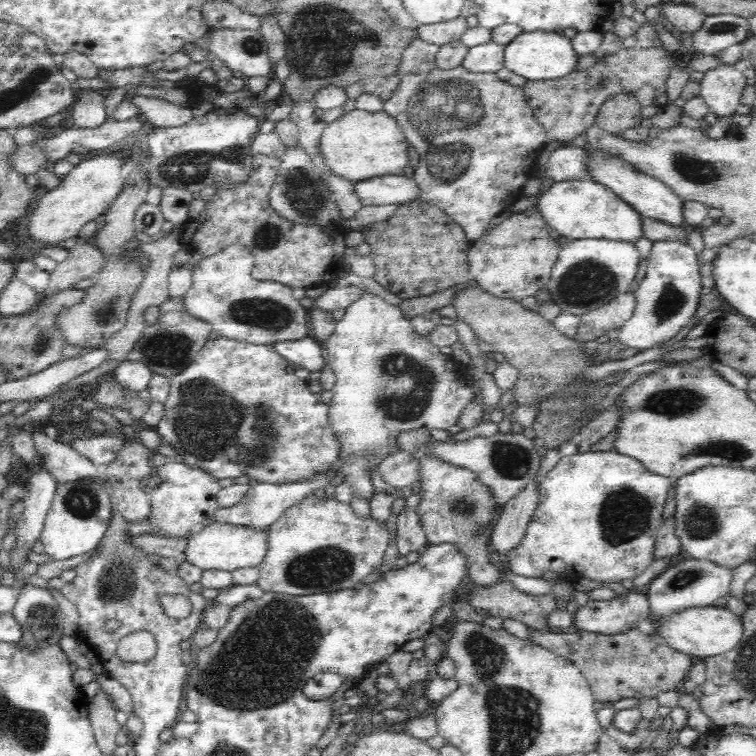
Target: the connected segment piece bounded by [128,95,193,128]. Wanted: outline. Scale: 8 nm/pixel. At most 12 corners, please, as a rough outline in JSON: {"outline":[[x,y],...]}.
{"outline":[[128,97],[154,127],[182,126],[191,110],[161,99]]}

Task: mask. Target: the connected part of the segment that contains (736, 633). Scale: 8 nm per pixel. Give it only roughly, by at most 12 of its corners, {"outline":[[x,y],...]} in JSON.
{"outline":[[725,606],[668,617],[661,638],[697,661],[730,652],[742,617]]}

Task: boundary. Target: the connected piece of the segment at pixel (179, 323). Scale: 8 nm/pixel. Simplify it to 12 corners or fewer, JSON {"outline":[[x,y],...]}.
{"outline":[[168,296],[122,358],[153,373],[180,374],[204,348],[211,324],[191,316]]}

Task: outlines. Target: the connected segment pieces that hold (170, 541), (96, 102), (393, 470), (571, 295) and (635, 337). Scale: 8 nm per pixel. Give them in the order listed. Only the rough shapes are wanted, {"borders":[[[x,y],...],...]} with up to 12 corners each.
{"borders":[[[133,536],[144,554],[184,559],[187,537]],[[84,90],[70,108],[77,129],[102,126],[106,93]],[[406,452],[379,466],[392,496],[419,480],[420,464]],[[572,240],[548,296],[581,317],[627,293],[640,264],[626,242]],[[653,244],[617,340],[662,346],[697,313],[698,253]]]}

